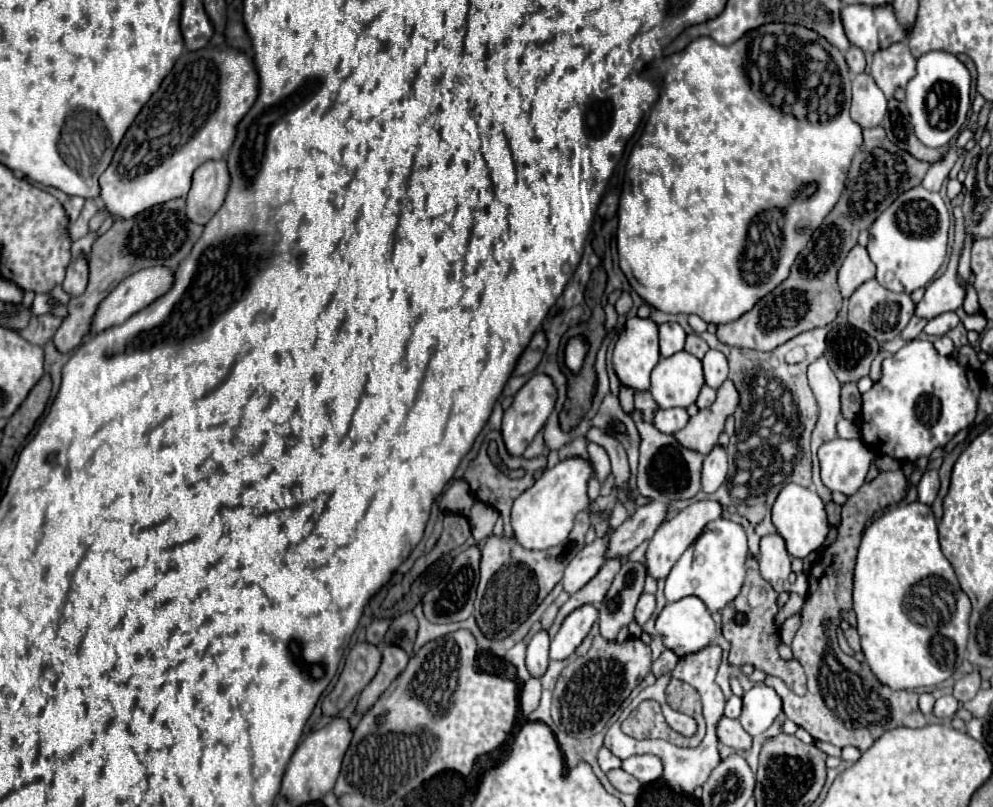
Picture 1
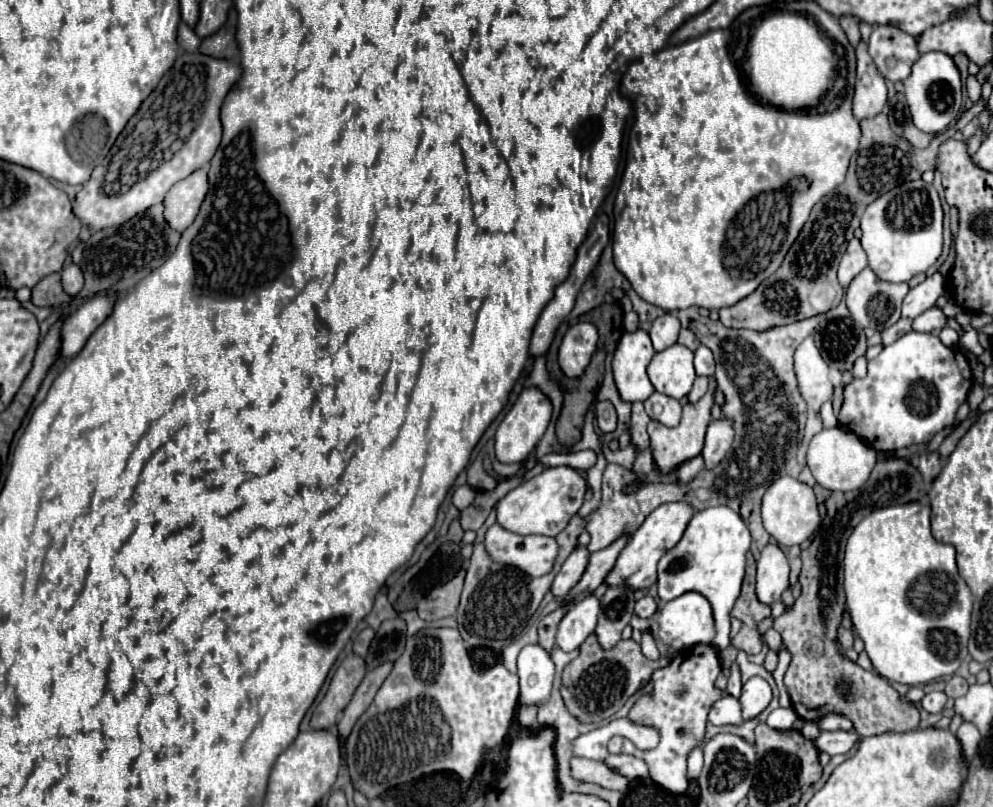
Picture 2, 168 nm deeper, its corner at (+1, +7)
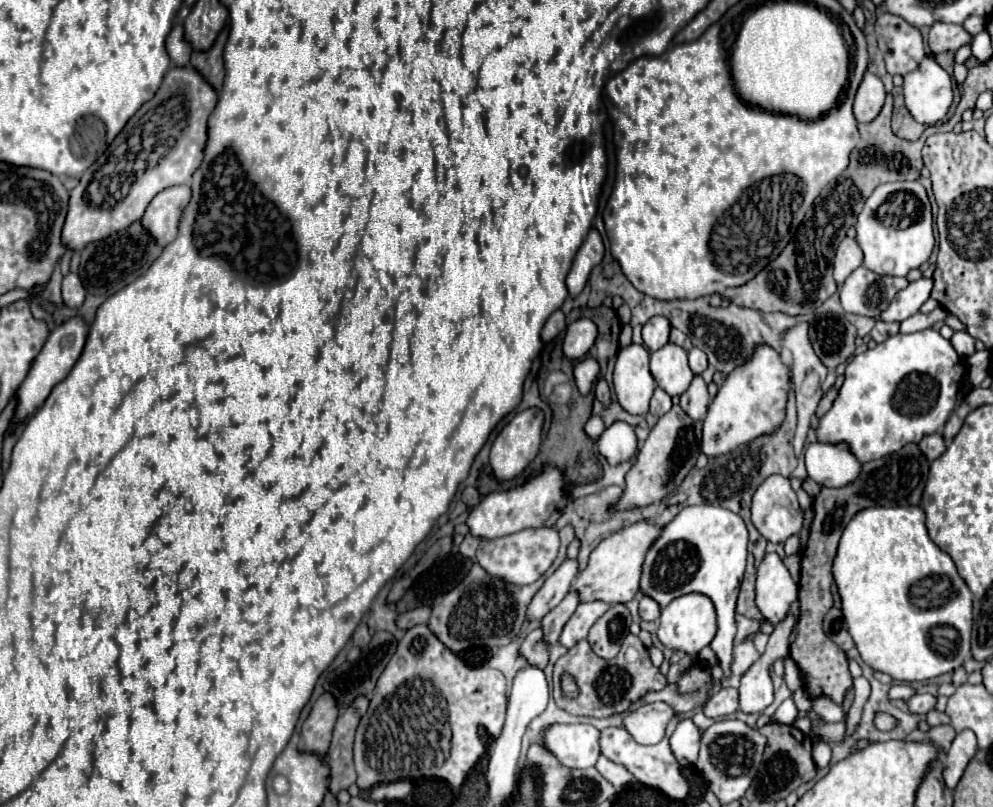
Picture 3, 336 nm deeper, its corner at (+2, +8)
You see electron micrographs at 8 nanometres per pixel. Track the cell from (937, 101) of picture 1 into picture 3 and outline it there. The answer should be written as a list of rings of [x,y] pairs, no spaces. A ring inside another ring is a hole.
[[[926,55],[920,61],[918,69],[914,69],[914,71],[904,75],[902,90],[908,111],[922,125],[936,125],[936,123],[940,123],[948,115],[948,111],[952,107],[952,101],[954,101],[952,77],[940,67],[940,63],[934,59],[934,55]]]

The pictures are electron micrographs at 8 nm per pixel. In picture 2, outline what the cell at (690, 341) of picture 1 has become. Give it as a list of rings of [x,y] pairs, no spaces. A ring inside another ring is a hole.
[[[683,328],[683,330],[679,332],[679,340],[677,340],[677,342],[679,342],[679,344],[683,344],[683,346],[687,346],[687,348],[689,348],[689,350],[693,350],[693,352],[695,352],[695,350],[699,348],[699,344],[701,344],[701,342],[699,342],[699,338],[697,338],[691,330],[687,330],[687,328]]]

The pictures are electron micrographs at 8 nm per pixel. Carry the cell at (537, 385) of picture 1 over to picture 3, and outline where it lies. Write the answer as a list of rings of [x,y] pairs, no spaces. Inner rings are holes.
[[[530,407],[526,411],[520,411],[514,415],[514,419],[498,433],[498,437],[492,443],[490,451],[490,467],[494,477],[498,479],[514,479],[520,475],[528,463],[536,457],[540,449],[540,439],[542,439],[542,427],[544,427],[544,413],[538,407]]]

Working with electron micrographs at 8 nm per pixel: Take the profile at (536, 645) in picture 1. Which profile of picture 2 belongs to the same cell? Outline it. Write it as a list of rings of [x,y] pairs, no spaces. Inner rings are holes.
[[[525,646],[517,658],[519,704],[543,706],[549,700],[555,666],[549,654],[539,646]]]

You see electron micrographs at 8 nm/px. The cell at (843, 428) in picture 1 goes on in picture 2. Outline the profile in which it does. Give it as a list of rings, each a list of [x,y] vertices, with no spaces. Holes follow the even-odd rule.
[[[827,400],[823,406],[821,406],[821,420],[823,420],[823,428],[835,428],[839,422],[837,422],[837,416],[831,408],[831,400]]]

